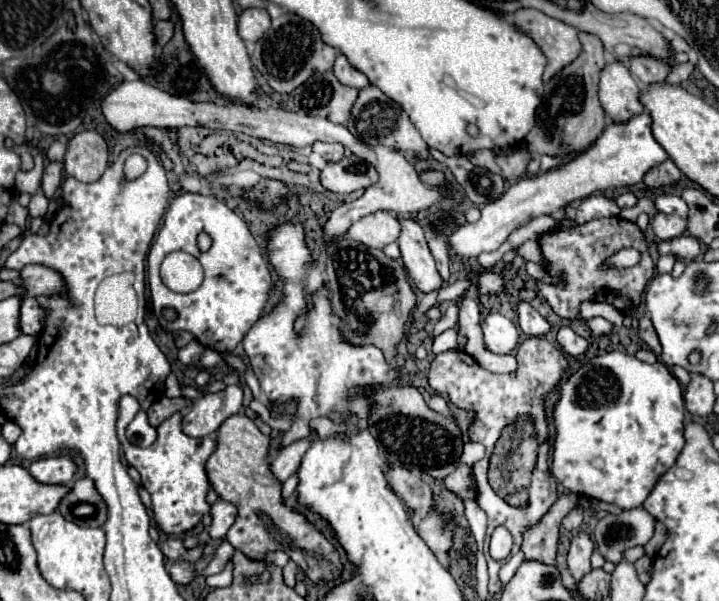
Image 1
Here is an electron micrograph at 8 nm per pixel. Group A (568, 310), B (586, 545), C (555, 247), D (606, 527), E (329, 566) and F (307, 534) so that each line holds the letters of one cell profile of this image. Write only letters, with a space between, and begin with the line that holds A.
A C
B
D
E F

